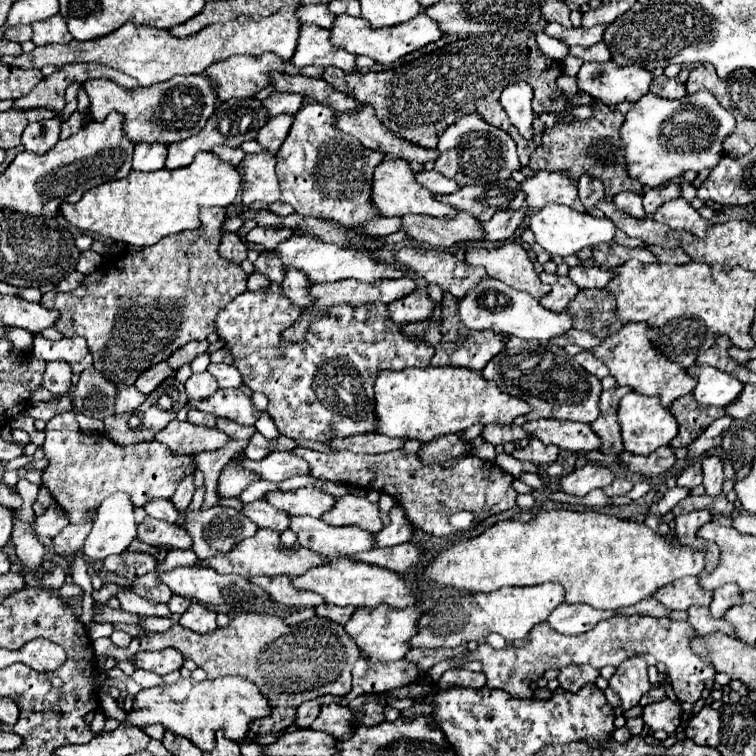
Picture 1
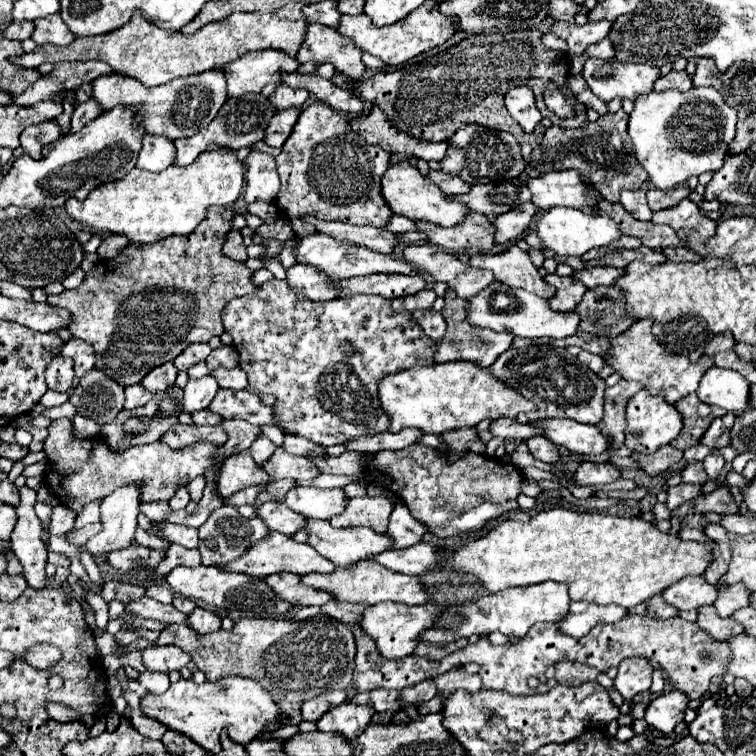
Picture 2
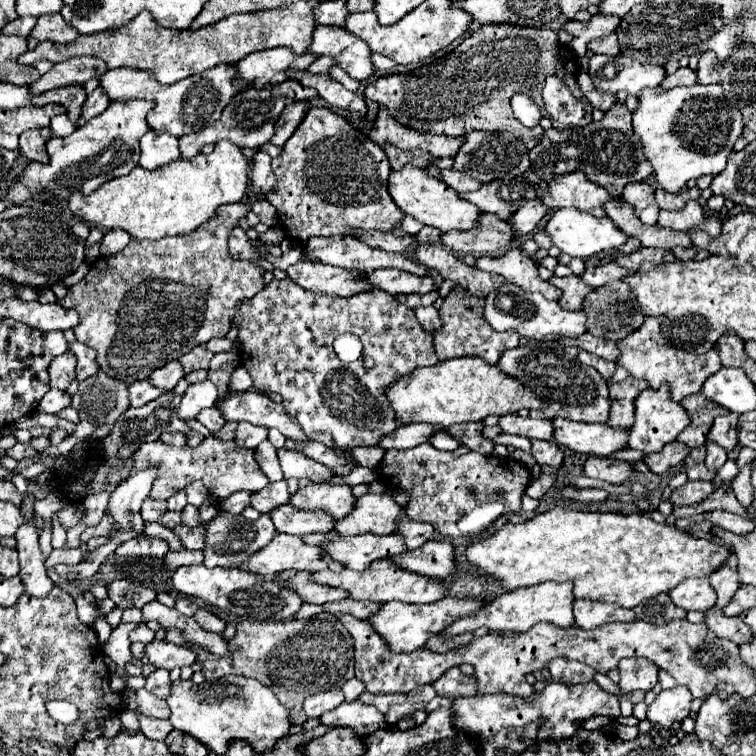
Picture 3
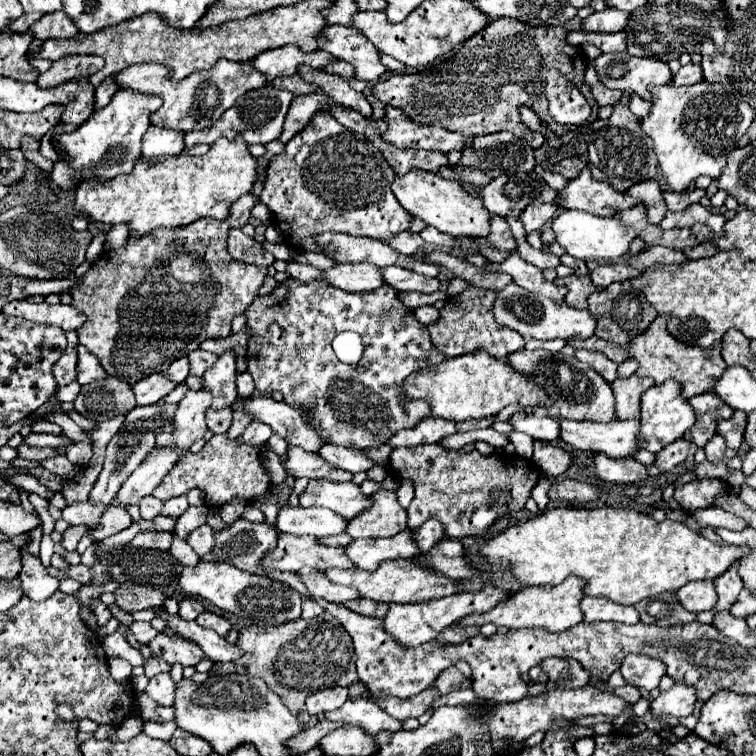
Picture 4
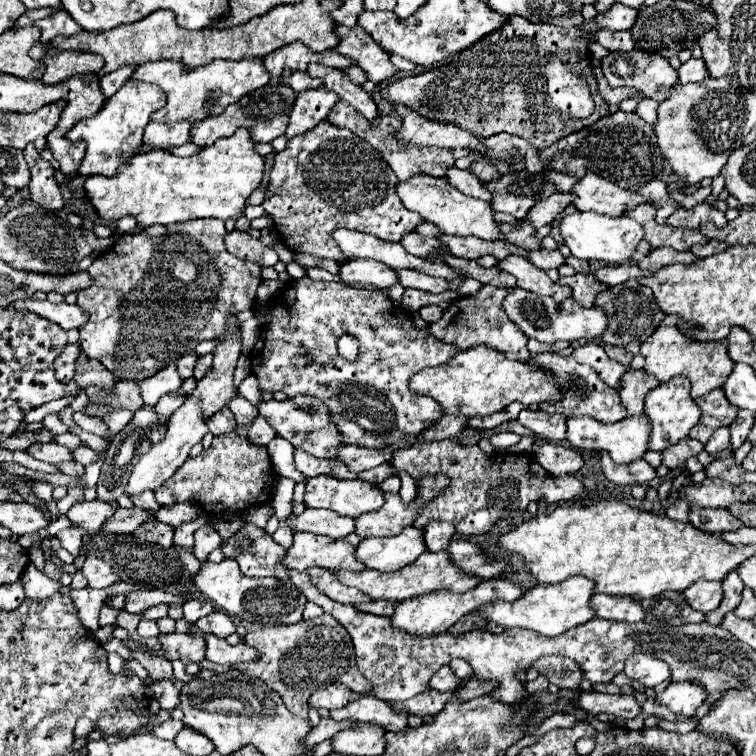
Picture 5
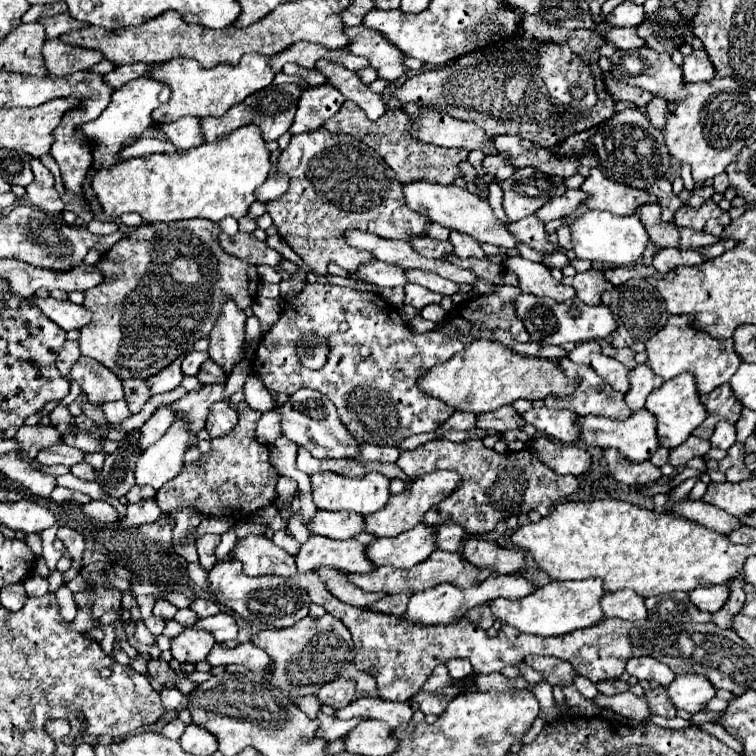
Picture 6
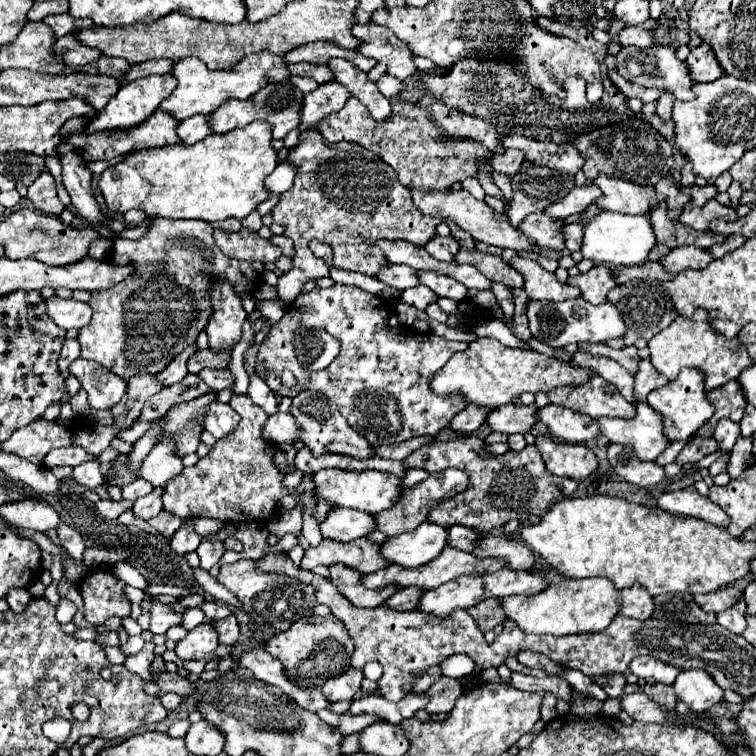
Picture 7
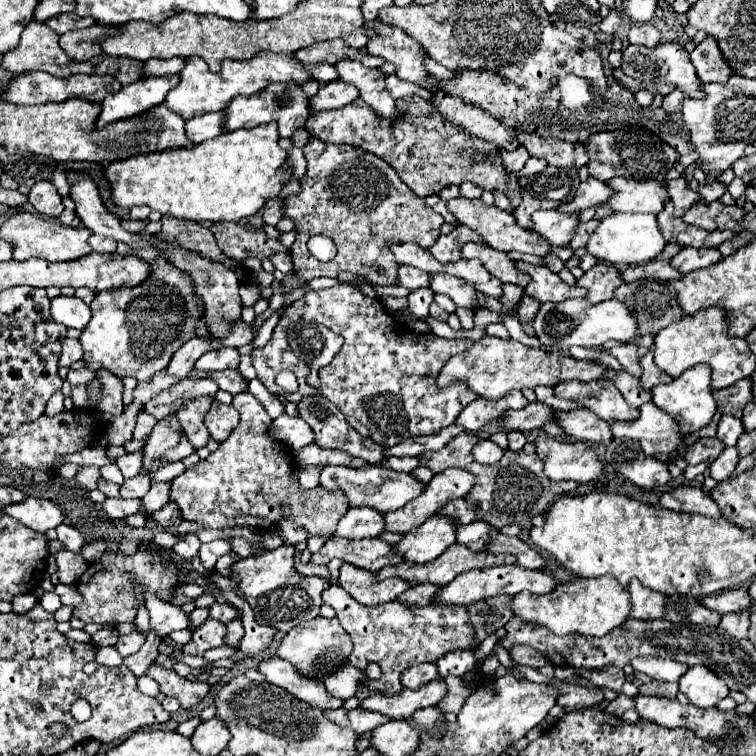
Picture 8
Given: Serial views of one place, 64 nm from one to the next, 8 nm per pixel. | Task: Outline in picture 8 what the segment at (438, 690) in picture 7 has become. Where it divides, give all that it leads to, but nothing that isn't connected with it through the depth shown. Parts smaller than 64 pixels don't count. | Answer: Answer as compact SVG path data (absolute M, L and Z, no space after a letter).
M446 676L444 680L446 680L446 684L448 684L448 696L438 704L438 708L444 710L444 712L458 712L458 710L464 706L466 698L468 698L472 692L470 692L470 690L462 684L462 680L456 678L456 676Z

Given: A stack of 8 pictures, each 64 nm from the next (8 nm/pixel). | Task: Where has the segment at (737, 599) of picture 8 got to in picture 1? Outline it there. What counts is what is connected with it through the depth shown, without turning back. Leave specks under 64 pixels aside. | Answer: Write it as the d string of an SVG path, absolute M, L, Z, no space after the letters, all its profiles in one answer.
M680 578L672 584L660 588L654 598L660 600L670 610L686 610L690 606L710 606L712 590L698 584L698 578Z

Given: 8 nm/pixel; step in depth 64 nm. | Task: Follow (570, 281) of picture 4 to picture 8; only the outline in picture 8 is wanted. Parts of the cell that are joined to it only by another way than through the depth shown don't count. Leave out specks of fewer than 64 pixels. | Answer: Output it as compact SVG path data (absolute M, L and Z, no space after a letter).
M600 262L592 270L584 272L584 276L576 284L582 288L588 288L588 300L592 304L598 304L598 302L612 298L614 290L620 284L624 284L624 280L616 266L608 266L608 264Z

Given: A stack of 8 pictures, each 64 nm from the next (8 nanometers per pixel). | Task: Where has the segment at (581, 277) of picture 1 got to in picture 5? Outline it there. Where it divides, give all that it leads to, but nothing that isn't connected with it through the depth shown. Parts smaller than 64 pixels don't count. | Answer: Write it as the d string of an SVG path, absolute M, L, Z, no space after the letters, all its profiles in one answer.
M622 264L622 266L604 266L594 272L596 278L608 286L624 284L628 278L640 278L644 272L636 264Z

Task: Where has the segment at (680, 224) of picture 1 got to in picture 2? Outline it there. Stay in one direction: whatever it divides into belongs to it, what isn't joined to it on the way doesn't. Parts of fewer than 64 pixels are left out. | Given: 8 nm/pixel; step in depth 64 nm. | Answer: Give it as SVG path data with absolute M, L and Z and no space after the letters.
M682 200L676 208L666 208L666 210L654 212L652 222L654 224L668 224L674 230L694 228L702 236L714 236L714 232L716 232L716 222L706 218L704 212L692 200Z

